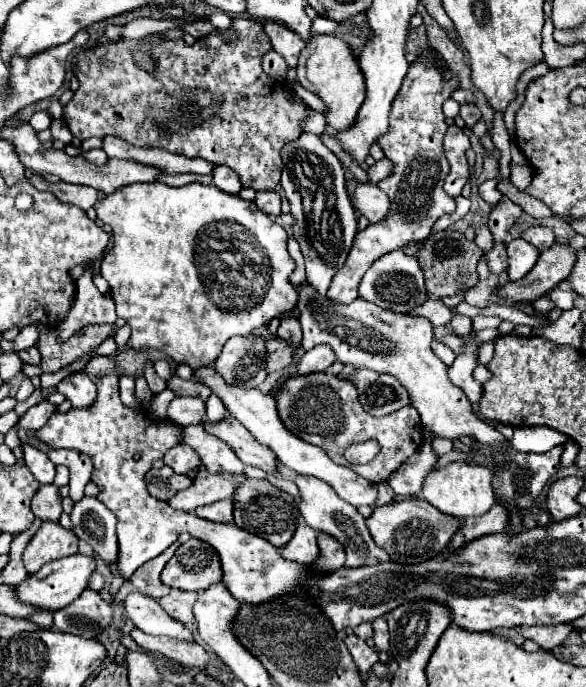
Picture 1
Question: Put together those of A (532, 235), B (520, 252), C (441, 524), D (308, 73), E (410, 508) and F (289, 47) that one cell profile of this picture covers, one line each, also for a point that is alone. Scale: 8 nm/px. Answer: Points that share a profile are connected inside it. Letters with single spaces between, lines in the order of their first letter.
A
B
C E
D
F

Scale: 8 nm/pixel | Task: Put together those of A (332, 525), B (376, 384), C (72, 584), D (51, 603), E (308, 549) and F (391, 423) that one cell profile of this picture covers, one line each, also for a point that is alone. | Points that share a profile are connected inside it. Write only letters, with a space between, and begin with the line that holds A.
A
B
C D
E
F

